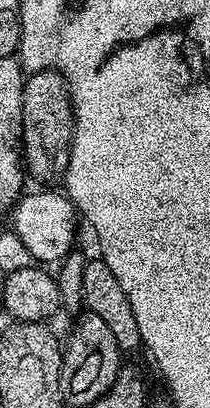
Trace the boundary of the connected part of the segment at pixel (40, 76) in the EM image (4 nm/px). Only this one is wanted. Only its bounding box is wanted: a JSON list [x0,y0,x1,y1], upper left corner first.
[22,69,73,185]

